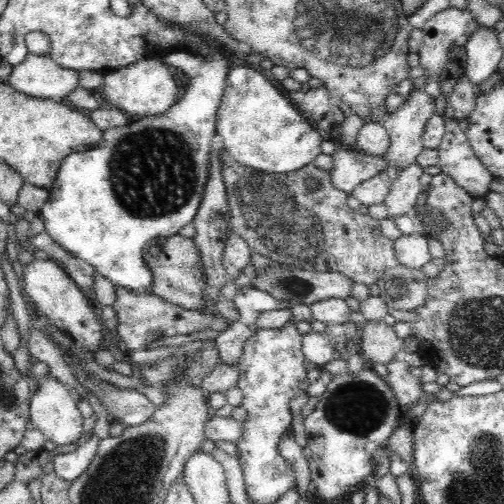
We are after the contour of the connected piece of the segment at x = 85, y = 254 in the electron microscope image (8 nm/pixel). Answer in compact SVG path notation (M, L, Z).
M174 51L169 52L166 56L161 57L161 59L167 65L182 68L190 76L190 84L186 88L186 96L182 96L180 100L170 106L168 112L162 112L156 114L156 116L142 116L132 119L126 126L105 130L103 131L102 140L96 146L85 151L73 152L64 157L64 160L60 162L60 168L58 168L53 188L49 191L48 201L44 204L40 213L41 218L44 220L45 231L61 248L64 248L64 251L92 265L97 273L110 280L116 287L124 287L136 294L152 293L153 276L150 268L144 264L144 246L154 238L169 238L172 235L179 234L182 228L193 221L197 210L200 209L205 185L209 180L209 153L214 149L214 142L218 140L217 112L224 94L228 74L228 58L220 55L204 56L204 58L196 55L194 60L198 60L198 62L192 62L192 54L188 54L188 51Z

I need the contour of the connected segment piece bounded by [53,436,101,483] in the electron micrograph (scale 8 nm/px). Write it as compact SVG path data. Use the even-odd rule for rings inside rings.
M92 436L84 446L79 446L74 451L65 454L55 454L53 467L56 474L70 483L76 480L89 468L94 456L96 456L100 441L96 436Z

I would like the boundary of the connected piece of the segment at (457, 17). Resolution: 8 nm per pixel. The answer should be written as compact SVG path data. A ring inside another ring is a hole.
M448 7L434 16L429 17L421 30L424 31L423 43L419 51L419 64L422 64L430 74L436 76L442 84L441 92L452 92L454 82L462 76L464 60L466 60L465 44L474 31L478 31L483 24L478 24L469 10ZM458 48L458 50L448 50Z

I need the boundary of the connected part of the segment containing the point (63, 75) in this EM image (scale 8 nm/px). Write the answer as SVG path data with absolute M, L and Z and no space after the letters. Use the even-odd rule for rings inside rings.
M28 53L3 82L30 96L61 100L78 87L78 71L62 68L48 54Z

